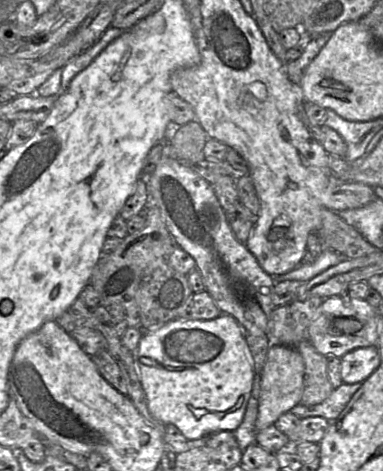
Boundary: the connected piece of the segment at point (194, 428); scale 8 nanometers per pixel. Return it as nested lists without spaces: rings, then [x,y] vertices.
[[[221,313],[220,316],[209,320],[176,318],[160,327],[144,331],[137,349],[132,353],[134,355],[136,369],[139,374],[142,388],[146,396],[148,410],[155,419],[164,425],[173,424],[187,439],[195,440],[219,431],[234,432],[242,423],[251,396],[255,373],[244,331],[232,316]]]

